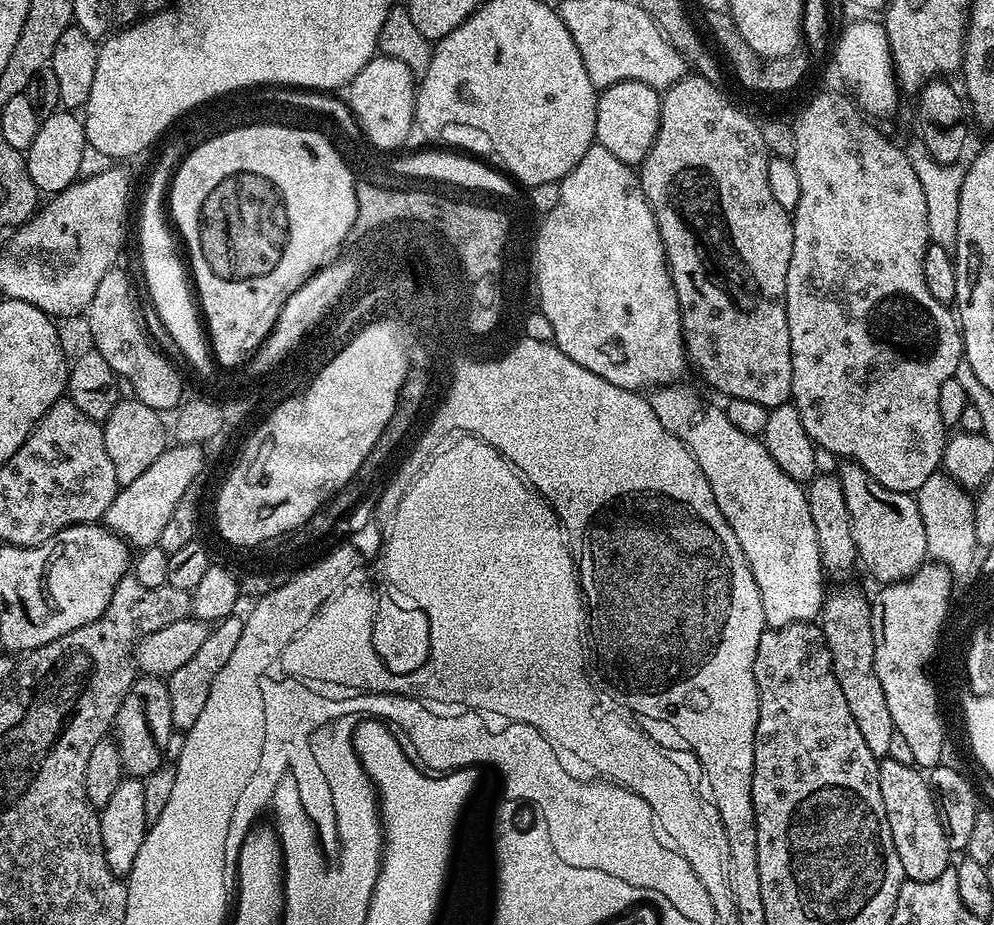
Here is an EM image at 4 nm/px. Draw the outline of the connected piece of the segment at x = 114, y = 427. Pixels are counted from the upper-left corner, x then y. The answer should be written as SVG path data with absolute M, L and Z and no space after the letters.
M121 398L114 410L110 410L108 417L103 420L106 454L110 454L114 478L118 478L121 486L135 482L158 459L158 454L162 454L169 447L170 432L169 429L168 432L164 429L164 420L161 413L135 398Z

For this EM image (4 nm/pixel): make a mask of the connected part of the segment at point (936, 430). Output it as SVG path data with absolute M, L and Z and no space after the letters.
M843 91L840 92L820 92L800 113L796 120L791 121L794 130L794 154L789 159L786 156L772 156L766 166L766 180L770 182L770 190L774 194L774 199L782 210L790 213L792 218L792 229L794 230L794 250L790 254L790 270L786 270L786 314L788 315L788 325L790 326L790 350L792 351L792 398L791 403L795 404L798 414L802 414L802 426L806 426L806 434L810 434L812 441L816 443L817 449L833 452L836 456L844 456L845 461L862 466L874 482L886 486L886 490L895 492L916 493L931 475L938 472L944 458L944 441L946 439L946 426L942 422L942 414L938 414L938 394L942 391L942 382L955 377L958 366L964 360L964 339L960 336L960 326L954 315L953 309L947 304L939 304L930 294L926 287L926 277L922 275L922 258L926 258L926 250L929 246L928 227L926 226L926 198L922 195L922 186L918 183L918 174L914 174L914 166L910 162L907 151L903 147L899 148L892 140L887 140L873 121L866 118L865 113Z

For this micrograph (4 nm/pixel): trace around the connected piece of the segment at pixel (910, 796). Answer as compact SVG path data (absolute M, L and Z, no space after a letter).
M881 763L880 785L882 806L886 806L886 818L890 822L890 834L898 850L898 862L902 862L905 877L918 882L930 882L946 866L946 849L942 822L936 820L934 798L928 794L928 781L922 778L911 764Z

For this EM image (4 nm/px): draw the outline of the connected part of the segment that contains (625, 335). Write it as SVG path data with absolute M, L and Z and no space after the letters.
M593 142L590 150L582 154L582 162L570 170L563 180L559 181L560 196L558 206L550 210L539 221L540 229L534 232L534 259L536 263L536 275L534 281L539 296L539 311L550 318L550 326L554 326L552 340L556 347L566 354L578 366L586 366L590 374L598 374L598 378L606 378L614 386L630 392L643 393L645 390L658 388L666 384L676 384L679 376L683 374L684 367L689 367L690 361L684 350L684 331L682 330L682 318L680 317L680 307L678 306L678 294L674 290L672 275L668 273L668 259L664 253L664 243L658 230L658 222L648 205L648 199L644 197L644 191L640 188L640 177L634 171L633 165L618 162L606 146Z

